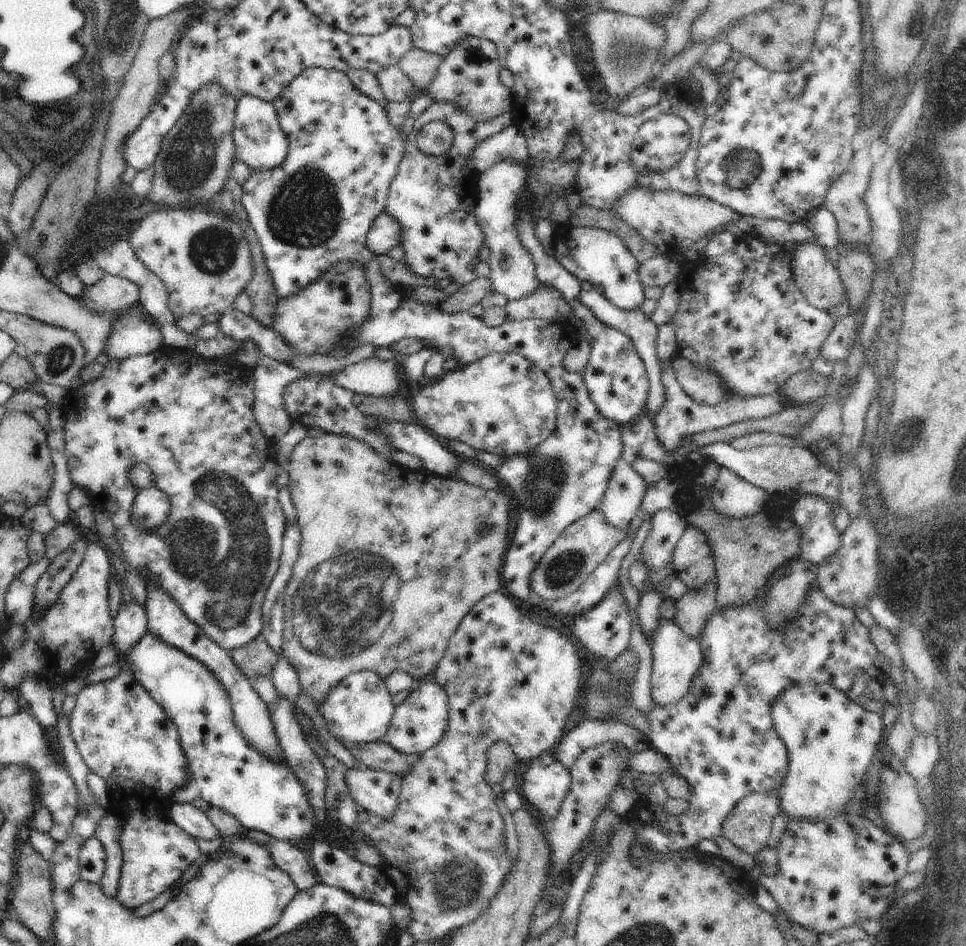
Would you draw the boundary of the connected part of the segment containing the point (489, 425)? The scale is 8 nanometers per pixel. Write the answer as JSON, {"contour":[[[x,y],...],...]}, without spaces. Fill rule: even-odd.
{"contour":[[[518,352],[511,353],[490,353],[484,358],[477,360],[476,362],[467,364],[466,366],[450,365],[446,369],[446,374],[440,379],[436,379],[433,383],[426,383],[418,393],[416,393],[412,400],[412,412],[416,416],[416,420],[422,428],[432,433],[438,441],[444,444],[449,444],[449,441],[456,440],[456,442],[464,442],[468,444],[476,451],[484,450],[486,452],[492,452],[492,454],[498,454],[500,457],[516,456],[516,455],[528,455],[538,445],[541,445],[548,437],[554,432],[557,419],[557,404],[558,399],[554,394],[550,379],[545,372],[542,372],[541,368],[538,368],[537,364],[534,364],[530,359],[522,356]]]}

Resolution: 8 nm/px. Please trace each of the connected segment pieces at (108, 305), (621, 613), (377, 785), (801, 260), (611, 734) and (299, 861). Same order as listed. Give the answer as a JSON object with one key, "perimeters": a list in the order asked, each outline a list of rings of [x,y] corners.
{"perimeters":[[[[106,273],[95,285],[84,287],[80,302],[96,314],[119,310],[139,300],[138,285],[129,279]]],[[[616,582],[592,610],[571,619],[570,622],[566,622],[579,642],[599,658],[612,661],[620,653],[630,648],[634,616],[632,616],[624,600],[620,584]]],[[[356,766],[346,769],[344,780],[347,794],[358,805],[381,817],[393,817],[403,781],[401,776]]],[[[818,242],[802,243],[795,247],[791,258],[795,287],[813,307],[826,312],[831,306],[848,301],[846,287],[826,256],[827,252]]],[[[585,719],[561,738],[554,757],[570,771],[583,752],[607,740],[625,742],[633,754],[652,749],[648,735],[632,724],[626,725],[625,722],[612,719]]],[[[272,839],[264,845],[273,856],[274,862],[294,881],[302,892],[318,883],[318,876],[311,862],[306,860],[304,852],[292,846],[288,840]]]]}

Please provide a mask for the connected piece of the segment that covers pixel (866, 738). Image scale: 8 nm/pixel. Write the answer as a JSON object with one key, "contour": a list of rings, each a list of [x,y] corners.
{"contour":[[[828,683],[792,686],[782,692],[782,696],[777,696],[771,708],[771,717],[776,734],[784,741],[789,756],[789,771],[780,795],[781,810],[788,814],[789,821],[824,821],[846,813],[845,804],[853,799],[857,788],[864,784],[864,775],[870,768],[870,761],[876,757],[876,746],[884,728],[882,716],[882,713],[862,708],[862,705],[850,700],[844,691]]]}

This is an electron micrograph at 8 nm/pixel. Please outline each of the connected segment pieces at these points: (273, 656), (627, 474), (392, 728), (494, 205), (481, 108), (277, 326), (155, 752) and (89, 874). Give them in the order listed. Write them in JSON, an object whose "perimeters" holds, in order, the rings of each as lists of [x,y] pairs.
{"perimeters":[[[[260,633],[252,642],[229,652],[229,655],[232,657],[234,664],[236,664],[244,673],[244,676],[252,683],[256,682],[256,679],[259,677],[272,678],[275,664],[279,660],[276,650],[267,643],[267,639],[262,633]]],[[[621,458],[614,467],[599,509],[614,528],[626,529],[641,507],[648,488],[646,481]]],[[[434,678],[416,683],[408,698],[395,708],[387,734],[382,736],[384,744],[392,746],[399,753],[423,755],[441,741],[448,726],[448,697],[442,686]]],[[[503,158],[479,174],[477,185],[477,205],[475,215],[485,236],[485,244],[490,248],[489,262],[492,290],[505,294],[509,299],[529,295],[540,284],[535,273],[532,253],[522,244],[517,231],[520,202],[526,194],[526,168],[514,159]]],[[[466,37],[443,57],[434,82],[424,93],[435,94],[435,102],[455,100],[462,112],[466,110],[474,120],[488,121],[510,113],[513,107],[513,91],[500,80],[501,68],[496,43],[482,37]]],[[[360,263],[333,264],[317,281],[307,284],[296,294],[278,299],[270,328],[295,354],[339,354],[339,345],[348,345],[359,332],[371,309],[371,284]]],[[[134,600],[122,603],[114,624],[114,644],[118,650],[121,671],[116,678],[88,685],[79,692],[74,710],[69,715],[69,727],[76,749],[86,761],[89,770],[106,781],[110,799],[107,812],[114,813],[121,820],[121,830],[118,834],[123,863],[117,890],[118,902],[131,911],[139,911],[141,906],[170,889],[192,862],[198,860],[201,853],[196,839],[172,821],[169,814],[169,808],[174,802],[171,797],[173,790],[180,790],[186,786],[193,776],[181,747],[178,727],[169,716],[166,716],[162,706],[135,679],[133,671],[123,660],[123,656],[148,631],[145,606]]],[[[100,836],[90,837],[80,849],[79,869],[82,880],[99,884],[105,871],[106,853]]]]}

